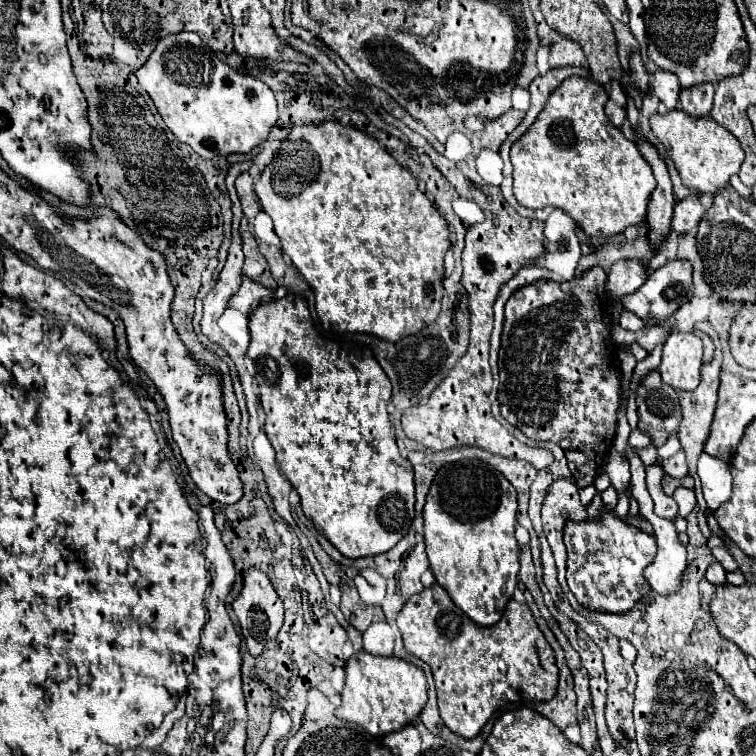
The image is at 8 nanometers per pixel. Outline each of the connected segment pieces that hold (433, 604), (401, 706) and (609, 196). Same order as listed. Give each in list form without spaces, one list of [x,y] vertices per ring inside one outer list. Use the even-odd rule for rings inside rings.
[[[433,584],[407,600],[397,616],[397,626],[403,632],[405,650],[429,664],[437,686],[439,714],[445,726],[461,738],[475,738],[485,722],[509,702],[551,700],[557,692],[555,652],[527,604],[509,600],[503,618],[483,628],[455,606],[439,584]]]
[[[355,652],[345,664],[345,686],[341,692],[341,706],[335,710],[337,718],[363,726],[371,736],[383,738],[413,722],[427,702],[427,682],[421,668],[401,660]]]
[[[567,78],[551,96],[533,126],[511,146],[513,162],[513,194],[525,208],[561,208],[567,212],[587,236],[615,236],[627,226],[637,226],[647,212],[649,196],[655,190],[651,166],[639,154],[635,142],[627,140],[615,128],[603,108],[607,90],[591,78]]]

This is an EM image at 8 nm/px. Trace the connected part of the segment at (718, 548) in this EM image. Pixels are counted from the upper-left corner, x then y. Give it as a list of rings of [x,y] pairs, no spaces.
[[[711,536],[711,538],[709,538],[709,542],[707,542],[707,546],[711,548],[711,552],[713,552],[715,560],[725,568],[725,572],[733,572],[733,570],[737,570],[737,564],[735,564],[733,556],[729,554],[727,546],[723,544],[723,540],[721,540],[719,536]]]

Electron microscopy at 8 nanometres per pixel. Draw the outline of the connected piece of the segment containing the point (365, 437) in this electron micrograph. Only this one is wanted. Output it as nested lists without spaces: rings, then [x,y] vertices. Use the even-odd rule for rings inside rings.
[[[287,294],[281,300],[259,304],[249,316],[249,356],[255,362],[261,406],[267,414],[265,434],[277,452],[277,464],[301,496],[305,516],[347,558],[377,556],[391,550],[409,530],[415,518],[413,468],[399,454],[387,404],[391,382],[373,356],[373,350],[357,342],[333,342],[323,338],[313,324],[307,300]]]

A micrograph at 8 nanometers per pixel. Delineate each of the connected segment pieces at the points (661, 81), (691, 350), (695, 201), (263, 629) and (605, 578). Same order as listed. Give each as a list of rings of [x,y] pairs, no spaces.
[[[657,70],[651,78],[651,90],[665,104],[667,110],[673,110],[677,106],[681,86],[679,86],[679,80],[675,74],[671,74],[667,70]]]
[[[673,332],[669,334],[663,346],[663,360],[659,366],[661,378],[665,384],[673,386],[675,390],[695,390],[699,386],[699,368],[703,358],[703,344],[701,338],[693,332]]]
[[[691,194],[675,204],[671,224],[677,232],[693,232],[699,226],[703,214],[705,214],[705,208],[699,202],[699,196]]]
[[[249,568],[243,576],[243,588],[241,588],[241,594],[231,602],[231,608],[233,612],[237,614],[239,618],[239,624],[241,624],[241,632],[243,632],[243,638],[247,642],[247,650],[251,656],[259,656],[267,644],[271,644],[281,626],[283,626],[283,604],[273,588],[273,584],[269,582],[269,578],[257,570],[257,568]]]
[[[603,514],[599,520],[567,522],[567,584],[573,596],[587,608],[599,612],[623,614],[631,610],[641,596],[647,596],[651,586],[643,572],[655,560],[655,538],[635,526],[623,526],[613,514]]]

